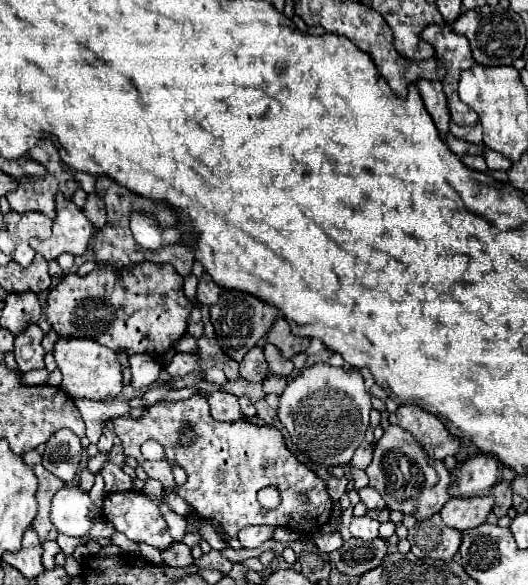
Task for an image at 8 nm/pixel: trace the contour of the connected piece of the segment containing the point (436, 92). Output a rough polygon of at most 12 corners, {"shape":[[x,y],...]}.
{"shape":[[419,79],[417,89],[441,135],[449,131],[449,109],[441,81]]}

